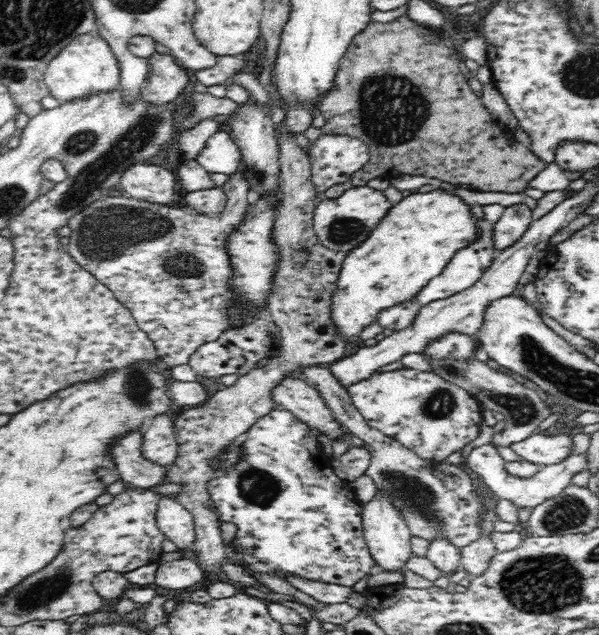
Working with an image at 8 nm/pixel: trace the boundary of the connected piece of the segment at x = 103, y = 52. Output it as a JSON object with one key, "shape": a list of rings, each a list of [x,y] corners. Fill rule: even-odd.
{"shape":[[[100,31],[81,34],[73,38],[54,58],[50,59],[44,72],[44,82],[50,89],[50,95],[62,103],[84,98],[98,91],[118,89],[120,66],[116,58],[108,41],[100,36]]]}

